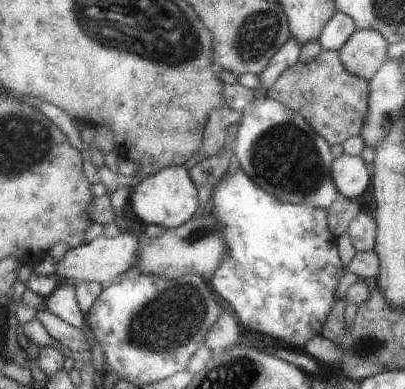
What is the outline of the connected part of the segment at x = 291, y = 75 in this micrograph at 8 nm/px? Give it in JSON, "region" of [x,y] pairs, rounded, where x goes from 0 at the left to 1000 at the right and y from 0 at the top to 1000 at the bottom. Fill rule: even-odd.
{"region":[[[800,131],[783,139],[765,159],[736,157],[709,175],[694,198],[659,231],[659,244],[723,285],[738,288],[756,314],[815,373],[844,370],[859,352],[889,344],[909,283],[911,208],[864,190],[830,131]]]}

